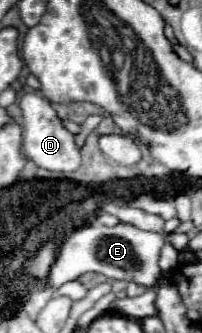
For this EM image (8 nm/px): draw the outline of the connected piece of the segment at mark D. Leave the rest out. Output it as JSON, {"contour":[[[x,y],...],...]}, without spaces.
{"contour":[[[26,91],[20,97],[20,109],[24,119],[24,155],[48,171],[76,171],[80,167],[80,149],[74,135],[64,127],[62,119],[54,111],[52,103],[36,91]]]}

